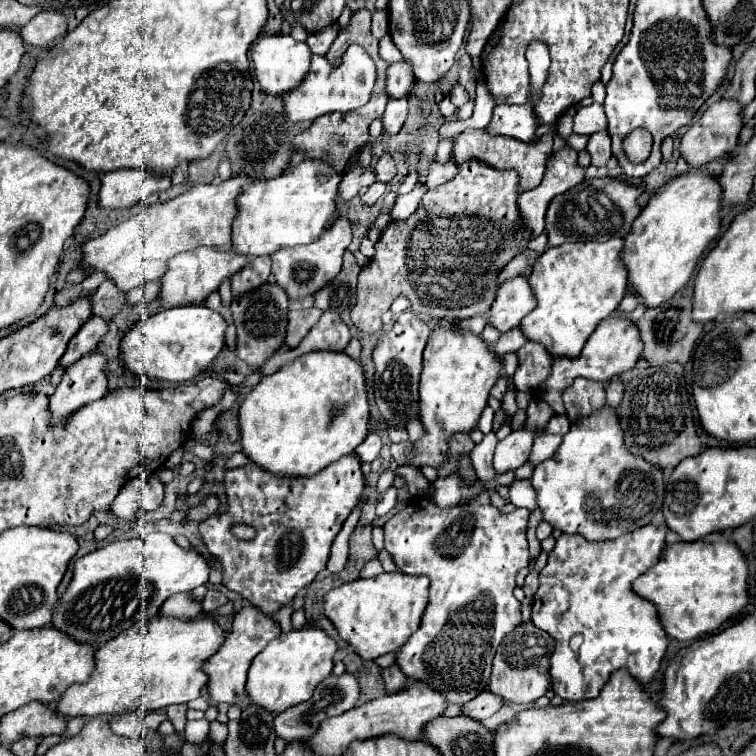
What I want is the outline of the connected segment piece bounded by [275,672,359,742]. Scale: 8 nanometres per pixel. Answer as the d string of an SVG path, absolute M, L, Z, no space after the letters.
M347 672L343 676L331 674L329 678L325 678L317 686L315 694L307 702L301 702L299 706L293 706L291 710L285 710L283 714L275 716L275 732L285 742L295 742L295 740L301 740L301 738L309 738L309 736L313 736L317 732L319 724L325 718L339 716L345 710L351 710L355 706L357 698L359 698L359 682L355 682L355 678L351 678L351 674L347 674Z

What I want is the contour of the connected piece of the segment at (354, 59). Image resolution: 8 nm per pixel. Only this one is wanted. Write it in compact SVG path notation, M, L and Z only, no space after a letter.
M351 46L343 56L341 66L337 68L331 66L325 56L311 56L311 70L307 72L307 78L295 90L289 90L285 96L281 96L283 112L293 122L315 120L329 112L349 112L363 106L369 100L373 86L375 64L361 46Z

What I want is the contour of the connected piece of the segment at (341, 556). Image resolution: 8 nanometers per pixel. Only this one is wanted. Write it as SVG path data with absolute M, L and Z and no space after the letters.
M357 506L343 523L340 532L336 536L326 565L330 574L340 572L345 567L348 560L349 538L357 525L360 515L361 509Z

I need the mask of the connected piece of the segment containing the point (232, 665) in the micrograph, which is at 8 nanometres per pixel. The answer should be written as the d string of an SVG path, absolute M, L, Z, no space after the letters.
M245 604L241 612L233 618L233 630L227 634L223 648L217 650L205 664L203 672L207 674L207 690L209 690L209 702L211 706L219 704L237 704L245 696L245 682L247 682L247 670L251 666L251 660L267 646L269 640L277 638L279 626L273 622L271 616L265 616L255 606Z

